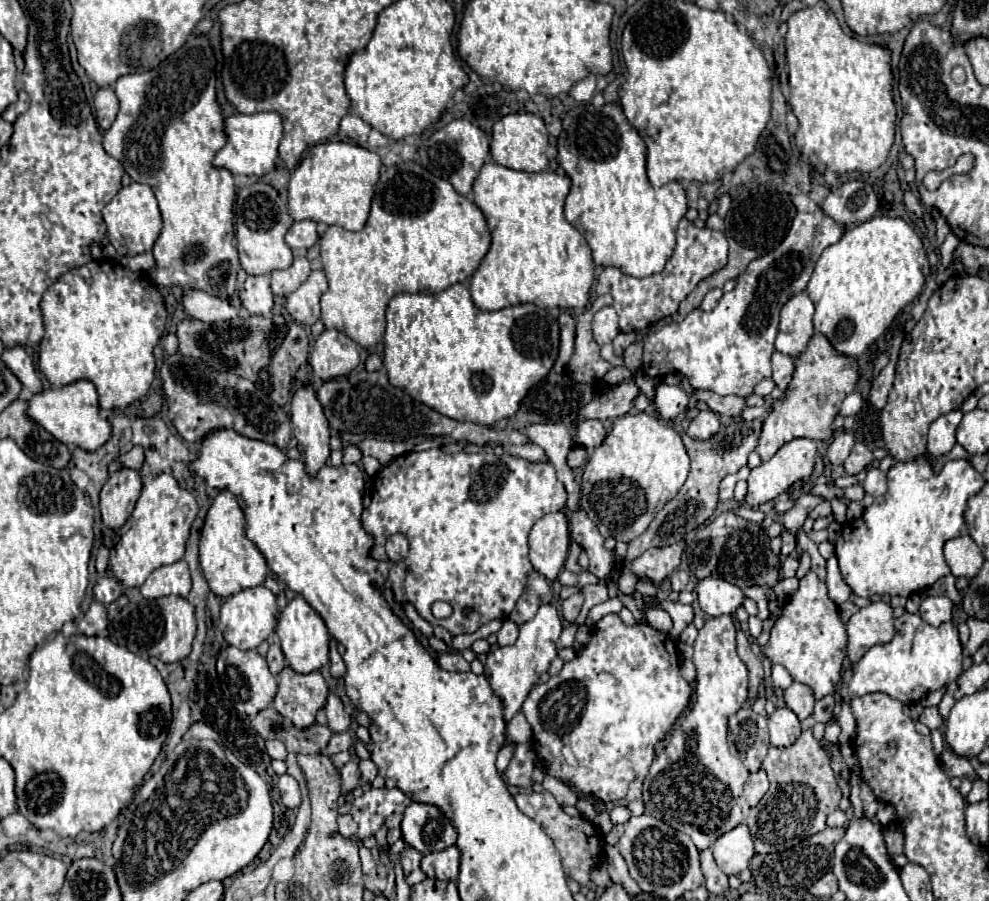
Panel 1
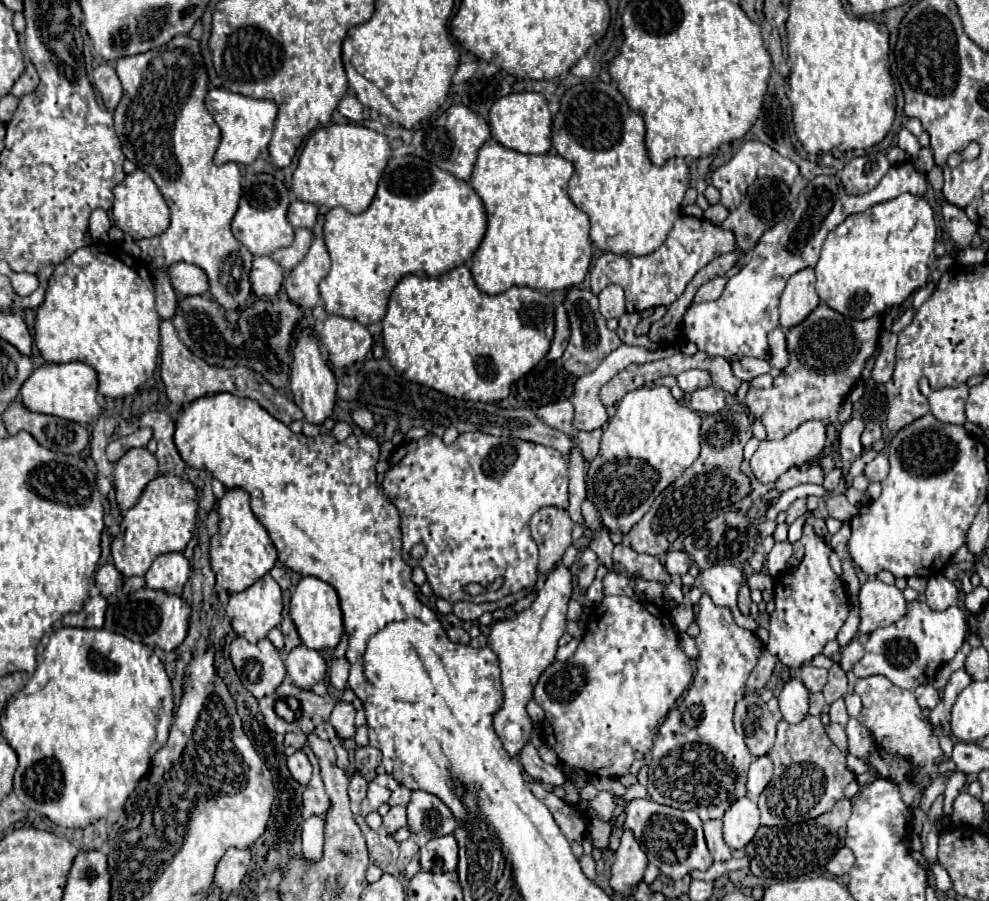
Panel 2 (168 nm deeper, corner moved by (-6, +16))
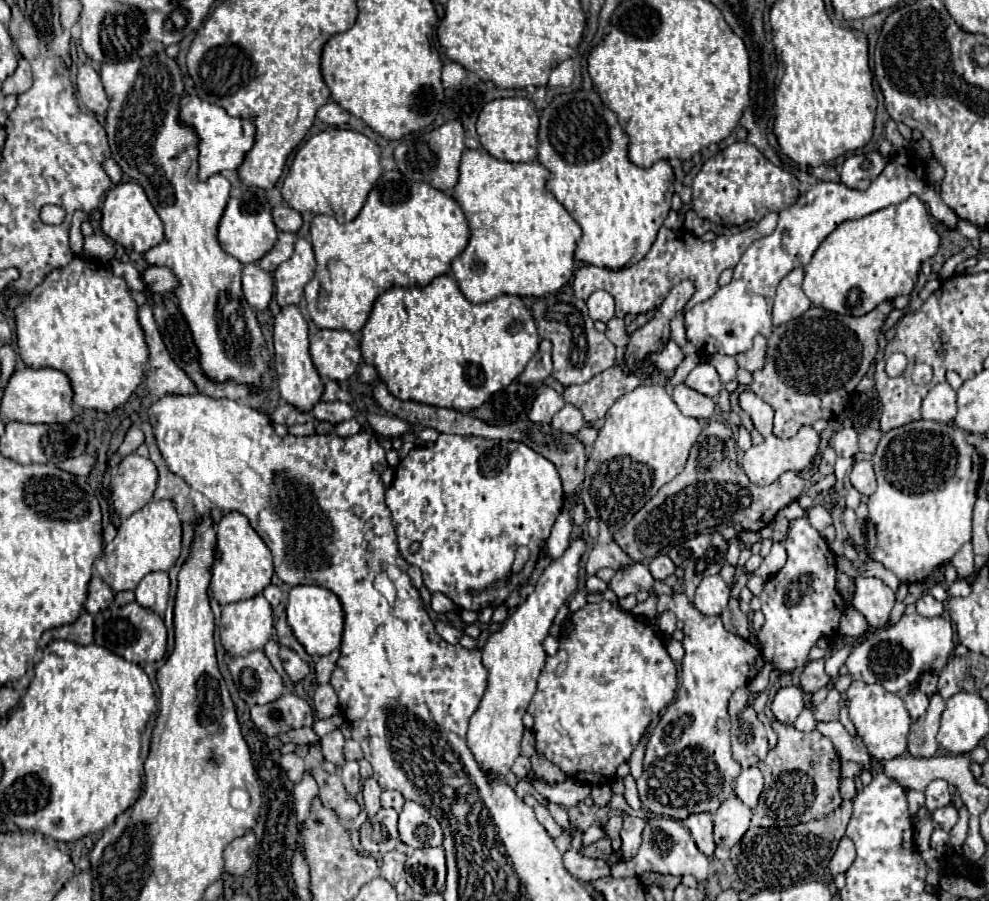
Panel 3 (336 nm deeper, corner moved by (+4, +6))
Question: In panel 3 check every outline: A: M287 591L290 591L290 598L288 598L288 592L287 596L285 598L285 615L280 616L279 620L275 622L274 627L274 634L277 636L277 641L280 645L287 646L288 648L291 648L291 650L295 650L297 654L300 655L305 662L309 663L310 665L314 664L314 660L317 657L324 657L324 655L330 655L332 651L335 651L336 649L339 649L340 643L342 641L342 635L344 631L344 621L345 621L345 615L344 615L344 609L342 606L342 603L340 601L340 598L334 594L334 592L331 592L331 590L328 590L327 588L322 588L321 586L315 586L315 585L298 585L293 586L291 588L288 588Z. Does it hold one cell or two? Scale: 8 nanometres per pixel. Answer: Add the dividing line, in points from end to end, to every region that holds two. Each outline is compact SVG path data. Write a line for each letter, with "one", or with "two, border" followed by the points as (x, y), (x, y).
A: two, border (286, 614), (286, 621), (291, 631), (314, 659)

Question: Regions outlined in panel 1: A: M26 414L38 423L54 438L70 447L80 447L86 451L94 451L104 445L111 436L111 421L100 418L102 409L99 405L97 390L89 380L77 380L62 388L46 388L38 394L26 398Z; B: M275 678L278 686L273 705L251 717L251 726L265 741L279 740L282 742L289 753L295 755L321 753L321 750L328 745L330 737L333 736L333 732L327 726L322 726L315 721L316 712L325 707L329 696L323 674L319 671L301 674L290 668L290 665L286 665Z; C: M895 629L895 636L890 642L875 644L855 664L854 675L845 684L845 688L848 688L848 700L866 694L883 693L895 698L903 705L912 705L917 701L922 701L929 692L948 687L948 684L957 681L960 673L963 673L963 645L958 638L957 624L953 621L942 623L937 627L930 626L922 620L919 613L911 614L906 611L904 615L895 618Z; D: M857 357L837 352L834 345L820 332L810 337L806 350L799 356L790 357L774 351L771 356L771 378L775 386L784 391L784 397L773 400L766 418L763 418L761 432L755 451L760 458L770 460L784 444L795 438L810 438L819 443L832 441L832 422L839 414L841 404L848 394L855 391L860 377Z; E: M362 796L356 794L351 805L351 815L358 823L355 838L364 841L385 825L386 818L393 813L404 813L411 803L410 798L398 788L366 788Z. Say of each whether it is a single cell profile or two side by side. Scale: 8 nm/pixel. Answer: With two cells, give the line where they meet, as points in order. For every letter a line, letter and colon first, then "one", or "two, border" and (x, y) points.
A: one
B: two, border (272, 706), (298, 728), (305, 728), (315, 721)
C: one
D: two, border (793, 357), (793, 374), (784, 391)
E: one

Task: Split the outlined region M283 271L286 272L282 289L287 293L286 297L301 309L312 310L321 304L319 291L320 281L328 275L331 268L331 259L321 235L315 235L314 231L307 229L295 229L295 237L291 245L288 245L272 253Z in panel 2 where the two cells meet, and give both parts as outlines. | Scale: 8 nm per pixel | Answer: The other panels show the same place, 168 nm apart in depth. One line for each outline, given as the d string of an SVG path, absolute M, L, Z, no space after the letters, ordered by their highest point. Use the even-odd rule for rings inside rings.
M295 229L295 237L291 245L288 245L272 253L272 258L276 260L283 271L289 272L305 258L312 244L314 231L307 229Z
M314 235L312 244L305 258L294 267L293 270L286 272L282 289L287 293L286 297L293 304L297 304L301 309L312 310L321 304L321 296L319 291L320 281L328 275L331 268L331 259L326 249L324 240L321 235Z

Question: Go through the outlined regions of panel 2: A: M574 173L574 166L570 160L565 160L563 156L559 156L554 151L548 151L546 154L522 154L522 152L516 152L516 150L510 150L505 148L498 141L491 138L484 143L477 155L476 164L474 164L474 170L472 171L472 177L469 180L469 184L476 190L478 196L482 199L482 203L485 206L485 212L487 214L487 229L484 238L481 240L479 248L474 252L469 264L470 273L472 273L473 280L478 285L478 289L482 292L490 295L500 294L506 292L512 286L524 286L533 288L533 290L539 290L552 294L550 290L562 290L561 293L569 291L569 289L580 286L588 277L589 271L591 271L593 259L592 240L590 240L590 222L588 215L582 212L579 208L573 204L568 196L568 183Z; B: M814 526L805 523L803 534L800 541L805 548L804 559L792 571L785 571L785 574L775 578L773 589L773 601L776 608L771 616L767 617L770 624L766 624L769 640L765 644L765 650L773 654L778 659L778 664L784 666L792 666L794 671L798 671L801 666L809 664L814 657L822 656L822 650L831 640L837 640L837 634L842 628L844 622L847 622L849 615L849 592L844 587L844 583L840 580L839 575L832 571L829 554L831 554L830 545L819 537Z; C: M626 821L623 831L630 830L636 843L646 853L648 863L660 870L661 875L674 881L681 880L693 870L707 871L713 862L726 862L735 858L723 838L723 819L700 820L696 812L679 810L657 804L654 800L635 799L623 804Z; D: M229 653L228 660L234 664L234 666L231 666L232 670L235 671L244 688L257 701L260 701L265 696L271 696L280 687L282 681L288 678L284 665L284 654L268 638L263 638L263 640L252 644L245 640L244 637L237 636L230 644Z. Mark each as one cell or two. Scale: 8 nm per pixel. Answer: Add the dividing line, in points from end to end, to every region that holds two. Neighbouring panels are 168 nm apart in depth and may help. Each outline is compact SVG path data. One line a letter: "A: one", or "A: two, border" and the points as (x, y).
A: one
B: one
C: two, border (703, 823), (704, 841), (713, 861)
D: one

